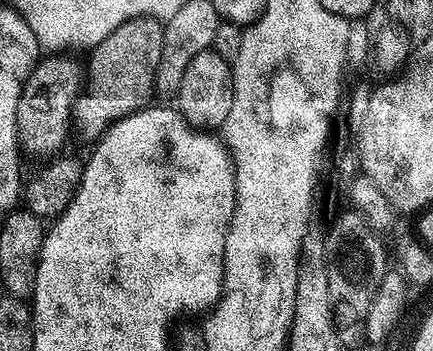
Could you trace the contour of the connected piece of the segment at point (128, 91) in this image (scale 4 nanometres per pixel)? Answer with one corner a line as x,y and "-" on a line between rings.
157,17
132,18
106,35
106,39
95,46
96,70
93,73
91,70
90,88
79,98
74,113
75,128
96,139
118,118
145,108
156,93
156,72
163,42
164,25

